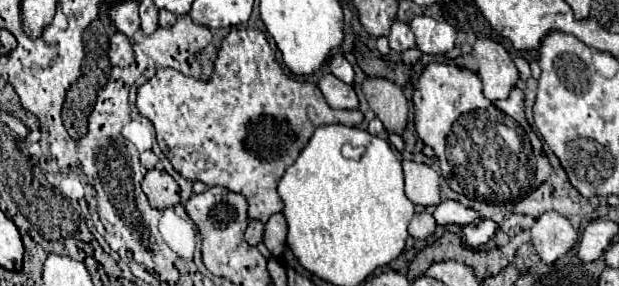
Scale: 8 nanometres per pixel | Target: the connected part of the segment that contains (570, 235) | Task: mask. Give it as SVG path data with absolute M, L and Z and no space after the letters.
M558 212L542 214L532 226L532 244L538 256L552 264L562 258L578 240L578 232Z

